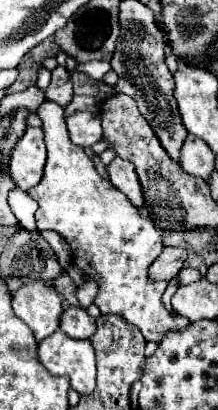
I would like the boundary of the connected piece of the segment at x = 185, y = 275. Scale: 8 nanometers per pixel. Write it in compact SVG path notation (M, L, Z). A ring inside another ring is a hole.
M180 269L180 273L176 275L178 285L190 285L190 283L194 283L198 279L202 279L202 277L200 277L200 273L196 269Z

